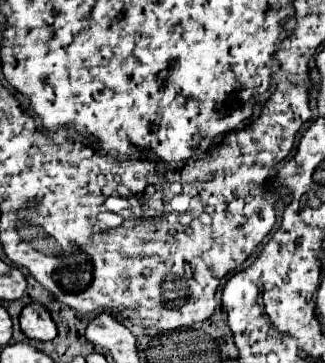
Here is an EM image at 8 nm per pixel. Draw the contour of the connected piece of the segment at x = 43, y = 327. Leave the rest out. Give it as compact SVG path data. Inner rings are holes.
M29 303L21 311L19 321L21 321L21 331L29 339L49 341L49 339L55 339L55 335L57 335L55 321L51 319L51 313L41 303Z

